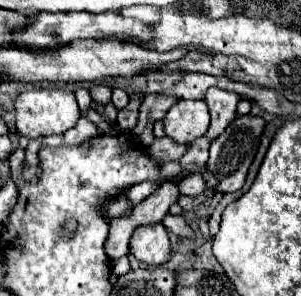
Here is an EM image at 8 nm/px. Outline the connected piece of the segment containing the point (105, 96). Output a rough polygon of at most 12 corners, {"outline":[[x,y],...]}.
{"outline":[[103,84],[91,88],[95,104],[105,106],[111,100],[111,88]]}

